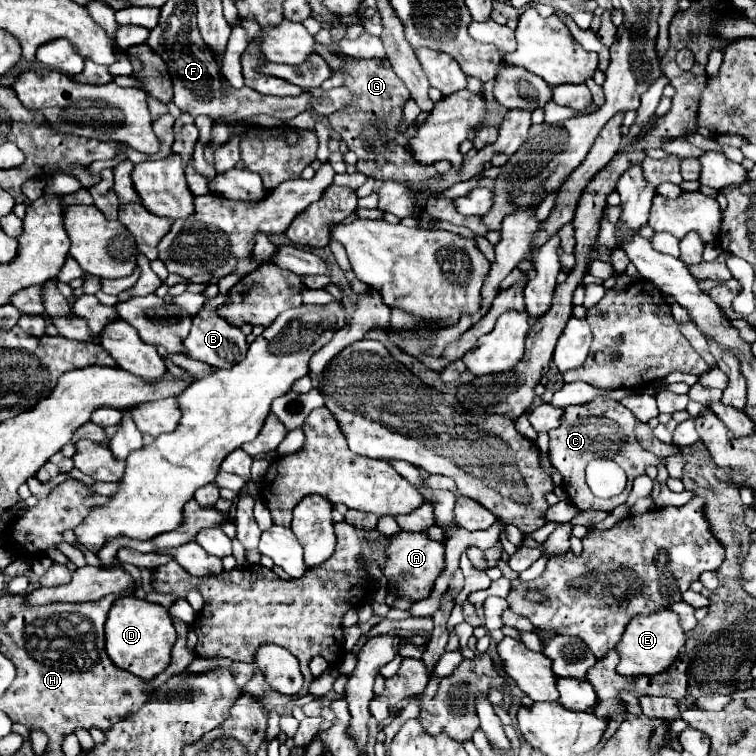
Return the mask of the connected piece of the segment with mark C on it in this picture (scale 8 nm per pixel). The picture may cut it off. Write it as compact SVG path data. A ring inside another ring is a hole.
M595 397L589 403L583 405L569 405L563 409L561 415L561 425L553 431L549 431L549 461L551 465L561 473L563 477L563 491L567 495L567 499L571 503L577 505L577 509L601 509L611 513L617 505L627 501L627 495L633 487L635 477L643 475L647 471L649 465L665 465L665 457L659 457L647 449L641 447L641 443L635 437L635 427L637 427L637 419L633 419L633 413L629 409L625 409L621 403L613 401L613 399L603 399L603 397ZM603 423L615 423L615 435L605 437L605 435L597 435L601 433L599 427L603 427ZM591 459L613 459L617 465L621 465L621 469L627 473L627 489L613 497L613 499L599 499L595 497L587 483L585 483L585 465Z

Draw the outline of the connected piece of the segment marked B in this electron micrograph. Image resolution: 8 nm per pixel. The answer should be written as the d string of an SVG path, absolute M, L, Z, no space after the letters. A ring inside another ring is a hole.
M193 317L191 333L183 339L183 347L191 359L203 361L215 369L231 369L235 363L243 361L247 353L247 341L241 329L221 317Z

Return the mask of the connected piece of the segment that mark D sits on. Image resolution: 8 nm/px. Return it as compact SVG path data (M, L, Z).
M127 595L119 597L113 603L105 623L105 639L107 639L105 649L109 659L113 659L113 665L147 681L169 667L171 649L175 645L177 635L165 607L139 599L135 595Z

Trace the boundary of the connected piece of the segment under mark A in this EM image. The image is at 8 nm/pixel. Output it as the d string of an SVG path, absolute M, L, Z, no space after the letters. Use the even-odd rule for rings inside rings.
M399 531L391 537L391 543L385 551L385 555L389 557L389 561L383 565L383 575L387 579L395 579L399 581L399 591L401 597L411 599L411 601L419 601L429 597L435 579L441 575L445 563L445 547L439 541L433 541L431 537L427 537L427 531Z

